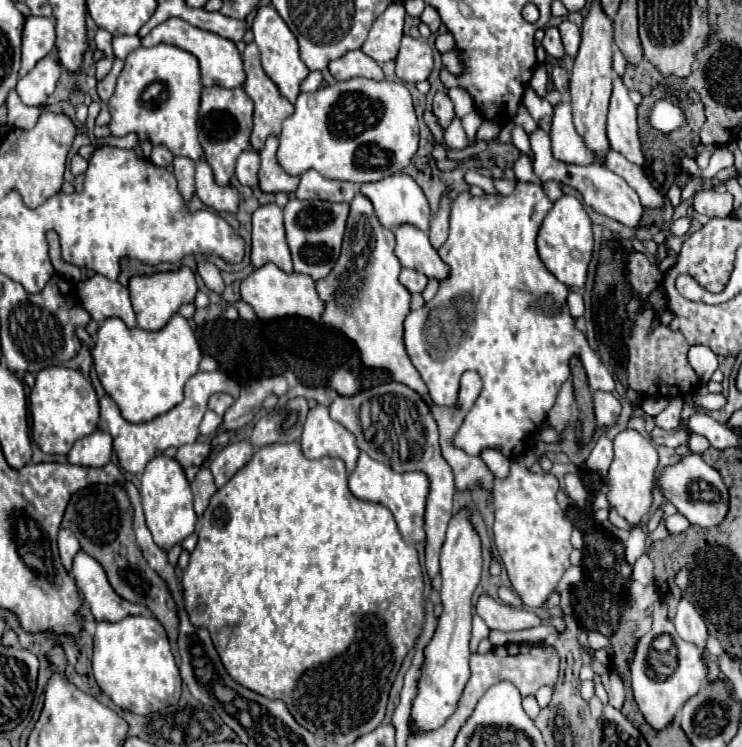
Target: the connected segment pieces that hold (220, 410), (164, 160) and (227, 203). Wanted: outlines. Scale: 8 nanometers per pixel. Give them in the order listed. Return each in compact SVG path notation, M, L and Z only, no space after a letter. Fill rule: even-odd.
M214 394L214 396L210 398L210 402L208 402L208 408L222 416L232 404L234 404L234 398L232 398L230 394Z
M156 146L154 150L152 150L152 154L150 154L150 160L154 160L154 164L158 164L158 166L170 166L172 164L172 152L166 148L166 146Z
M200 158L196 162L196 194L198 198L216 212L236 212L240 194L232 184L218 186L212 174L210 164Z

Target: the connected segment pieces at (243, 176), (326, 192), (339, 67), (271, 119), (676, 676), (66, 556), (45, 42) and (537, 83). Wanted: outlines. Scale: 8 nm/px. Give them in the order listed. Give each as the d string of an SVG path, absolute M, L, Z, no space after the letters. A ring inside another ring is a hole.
M246 150L238 156L236 162L236 178L244 186L258 186L258 168L260 168L260 156L254 150Z
M308 170L300 176L300 184L296 190L298 200L326 200L326 202L350 202L358 192L356 184L328 180L314 170Z
M352 50L342 58L336 58L328 66L330 74L336 80L350 80L354 76L366 76L372 80L382 80L384 72L376 60L366 56L362 50Z
M256 42L246 44L242 60L246 70L244 90L254 100L254 130L250 144L254 150L260 150L270 134L280 134L280 124L286 116L290 116L290 112L294 112L294 106L280 94L278 86L262 70Z
M656 602L656 608L654 608L654 626L652 630L642 636L638 640L638 646L636 646L636 654L634 654L634 660L630 664L630 672L632 672L632 690L634 690L634 700L638 702L646 722L656 728L656 730L662 730L666 728L666 724L672 722L672 718L676 716L678 708L682 708L682 704L686 700L690 700L702 680L706 678L708 674L708 666L704 662L704 652L700 646L692 644L692 642L686 642L678 636L674 624L666 618L666 604L664 602ZM662 634L670 634L672 636L672 650L670 652L658 652L652 648L652 640L656 636L662 636Z
M60 530L60 534L58 534L58 550L60 550L60 558L62 558L64 568L70 572L72 560L74 560L74 556L80 552L80 544L78 544L74 532L70 532L70 530Z
M30 16L26 18L22 34L22 68L20 74L28 74L38 60L48 56L56 44L56 30L50 18Z
M538 64L534 74L532 74L532 80L530 80L530 86L540 94L544 96L546 90L548 90L548 72L546 72L546 66L544 64Z

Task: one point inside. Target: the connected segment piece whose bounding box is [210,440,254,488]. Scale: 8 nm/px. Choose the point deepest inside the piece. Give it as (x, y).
(233, 456)

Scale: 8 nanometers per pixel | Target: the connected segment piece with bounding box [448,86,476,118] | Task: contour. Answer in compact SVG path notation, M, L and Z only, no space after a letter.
M460 86L450 88L450 90L448 90L448 96L454 100L456 116L458 116L458 118L462 118L462 116L466 116L466 114L470 114L470 112L476 110L476 108L474 108L474 100L472 100L472 96L468 94L466 88L460 88Z

